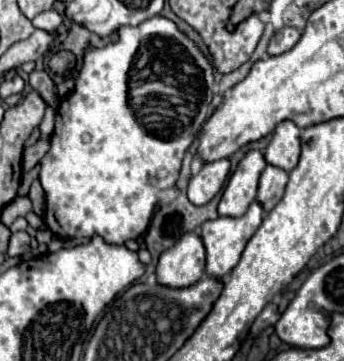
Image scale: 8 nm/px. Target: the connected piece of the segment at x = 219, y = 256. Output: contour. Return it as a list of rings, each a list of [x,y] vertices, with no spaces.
[[[255,200],[249,210],[239,216],[239,218],[231,218],[231,216],[219,216],[215,220],[207,220],[203,226],[201,226],[201,238],[203,238],[203,244],[205,244],[205,250],[207,250],[207,272],[215,278],[225,278],[233,268],[235,264],[239,262],[241,258],[241,252],[245,250],[247,242],[251,240],[251,236],[255,234],[255,230],[261,226],[261,220],[263,220],[263,206]]]

